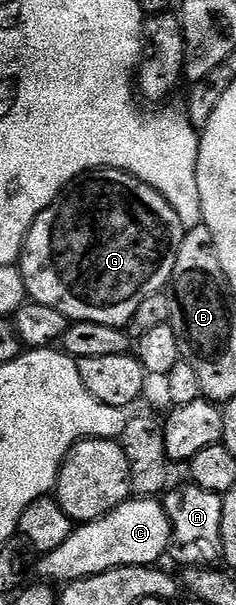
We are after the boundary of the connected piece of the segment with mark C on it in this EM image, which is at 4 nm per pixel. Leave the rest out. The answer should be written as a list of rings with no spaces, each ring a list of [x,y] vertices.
[[[130,498],[115,510],[111,510],[105,516],[100,516],[98,520],[81,522],[74,527],[73,533],[55,550],[44,553],[36,561],[35,572],[42,581],[70,582],[79,578],[87,578],[103,574],[107,570],[116,568],[130,568],[131,566],[153,566],[162,555],[168,553],[170,543],[173,538],[173,527],[169,521],[169,515],[165,513],[165,505],[157,498]]]

